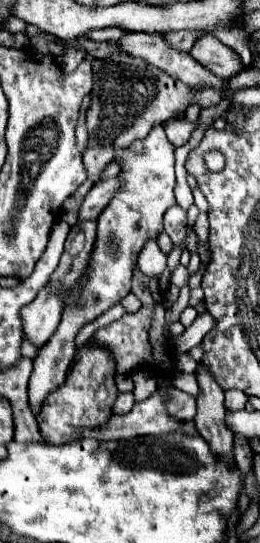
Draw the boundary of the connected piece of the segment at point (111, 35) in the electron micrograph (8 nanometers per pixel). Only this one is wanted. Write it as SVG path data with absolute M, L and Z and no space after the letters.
M106 28L106 30L92 30L86 36L94 42L116 42L126 34L128 34L128 30L124 30L124 28Z

